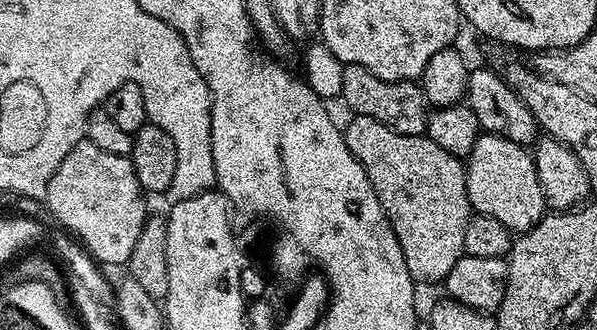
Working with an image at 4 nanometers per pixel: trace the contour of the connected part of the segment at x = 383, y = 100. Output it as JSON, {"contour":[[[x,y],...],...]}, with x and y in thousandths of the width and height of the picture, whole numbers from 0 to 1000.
{"contour":[[[600,197],[576,200],[570,303],[578,306],[586,345],[628,361],[668,409],[707,412],[722,339],[722,321],[698,245],[635,239],[635,227],[621,227],[621,215]]]}

